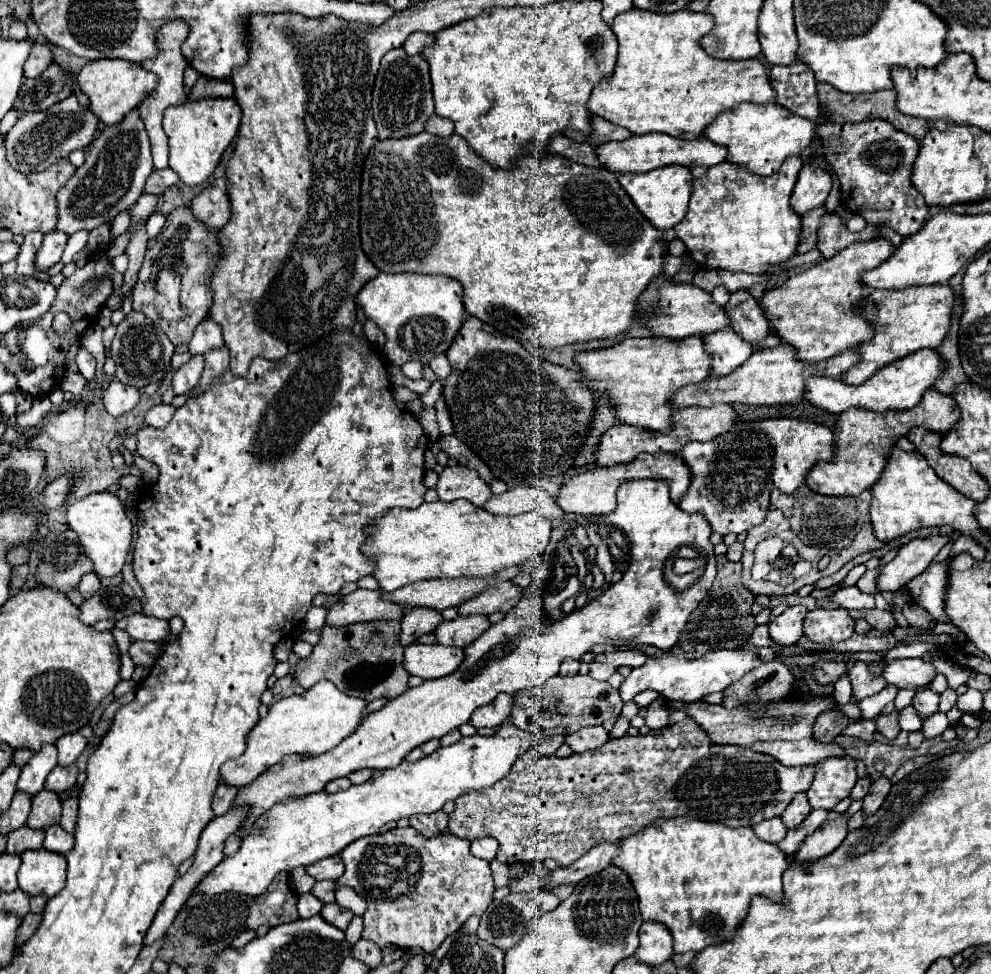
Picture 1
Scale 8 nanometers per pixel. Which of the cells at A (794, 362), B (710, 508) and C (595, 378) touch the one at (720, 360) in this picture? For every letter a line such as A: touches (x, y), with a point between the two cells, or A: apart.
A: touches (735, 368)
B: apart
C: touches (709, 353)

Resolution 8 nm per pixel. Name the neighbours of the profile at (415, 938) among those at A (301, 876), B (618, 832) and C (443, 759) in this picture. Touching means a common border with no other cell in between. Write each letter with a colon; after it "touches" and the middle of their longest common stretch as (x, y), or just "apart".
A: apart
B: touches (459, 837)
C: touches (357, 839)

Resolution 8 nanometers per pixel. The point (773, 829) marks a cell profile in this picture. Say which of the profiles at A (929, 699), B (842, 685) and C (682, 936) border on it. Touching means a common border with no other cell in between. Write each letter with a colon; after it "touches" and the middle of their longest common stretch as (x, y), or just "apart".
A: apart
B: apart
C: touches (763, 839)

